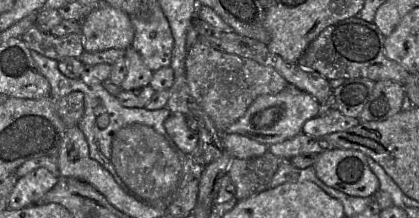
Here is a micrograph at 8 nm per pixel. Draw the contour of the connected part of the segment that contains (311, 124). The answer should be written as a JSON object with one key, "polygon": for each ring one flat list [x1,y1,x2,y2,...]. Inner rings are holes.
{"polygon":[[330,108,319,116,306,121,302,133,307,136,326,137,331,133,346,131,359,123,358,118,346,117,335,108]]}

